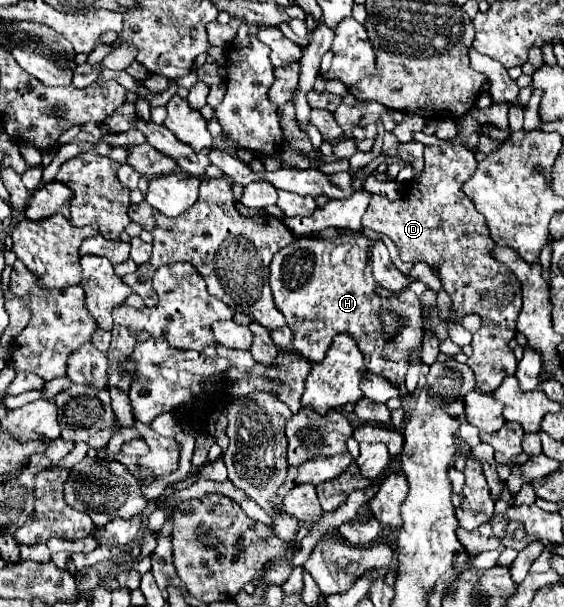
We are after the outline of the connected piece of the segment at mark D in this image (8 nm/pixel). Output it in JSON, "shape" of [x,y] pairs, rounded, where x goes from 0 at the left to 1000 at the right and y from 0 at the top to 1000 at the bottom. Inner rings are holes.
{"shape":[[[778,232],[771,239],[757,239],[754,242],[754,278],[750,278],[746,295],[715,301],[704,328],[690,328],[686,321],[658,321],[658,334],[654,334],[640,367],[644,367],[644,374],[661,377],[661,381],[679,384],[690,394],[697,394],[697,400],[707,410],[711,430],[722,430],[722,433],[750,430],[778,453],[785,476],[800,489],[800,512],[796,512],[793,539],[800,539],[807,529],[817,529],[817,522],[824,522],[828,516],[846,516],[853,522],[853,545],[860,542],[860,601],[832,598],[839,614],[842,618],[888,618],[888,614],[910,618],[913,605],[902,605],[899,598],[881,598],[881,588],[899,591],[899,585],[902,585],[902,575],[895,575],[895,572],[913,555],[917,519],[924,512],[924,470],[917,466],[910,450],[902,450],[881,430],[874,430],[874,423],[867,420],[867,414],[874,407],[874,394],[867,390],[860,361],[839,344],[839,334],[817,315],[817,301],[828,298],[842,285],[842,278],[846,278],[842,255],[821,236],[807,239],[803,232]]]}

